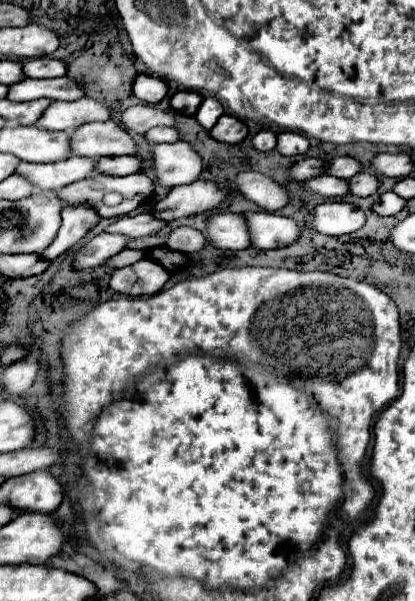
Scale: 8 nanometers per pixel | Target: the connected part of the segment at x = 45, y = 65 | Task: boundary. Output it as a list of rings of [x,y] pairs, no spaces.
[[[40,57],[40,59],[28,59],[22,61],[22,69],[26,77],[62,77],[66,75],[66,65],[52,57]]]

